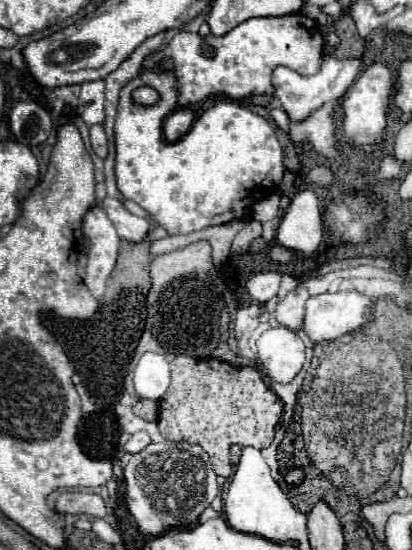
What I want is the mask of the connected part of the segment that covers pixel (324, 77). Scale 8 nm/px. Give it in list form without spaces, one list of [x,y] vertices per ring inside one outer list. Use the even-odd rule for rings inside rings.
[[[334,21],[326,23],[322,31],[326,33],[326,39],[328,39],[330,47],[328,47],[328,55],[322,59],[322,69],[320,69],[316,75],[312,75],[312,77],[302,77],[302,75],[298,75],[296,71],[292,71],[292,69],[288,69],[288,67],[285,66],[278,66],[272,74],[274,96],[280,100],[282,109],[288,113],[288,117],[290,117],[292,123],[302,123],[302,121],[306,121],[314,111],[318,111],[324,103],[334,101],[334,99],[340,99],[340,97],[346,93],[346,89],[354,83],[354,79],[356,79],[356,75],[358,75],[358,69],[360,69],[360,63],[362,63],[360,59],[338,61],[338,59],[332,55],[332,51],[336,49],[336,45],[340,45],[338,35],[334,33]]]

